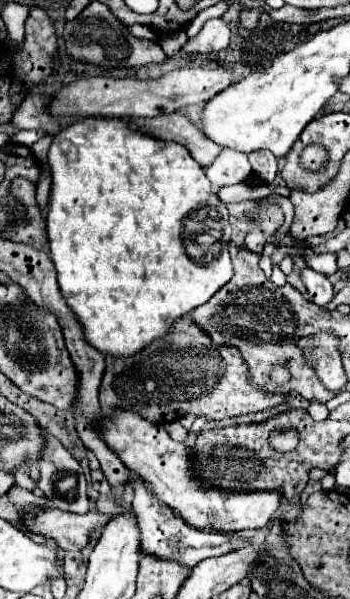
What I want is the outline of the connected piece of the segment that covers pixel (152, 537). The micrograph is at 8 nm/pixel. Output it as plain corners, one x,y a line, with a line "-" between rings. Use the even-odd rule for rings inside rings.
131,478
129,486
135,490
133,498
133,510
141,522
141,550
157,554
159,558
173,558
185,566
195,566
197,562
211,558
211,556
223,556
233,550
249,546
247,538
229,538
227,534
221,532
205,532
191,528
181,516
175,514
167,504
163,504
151,488
141,478

